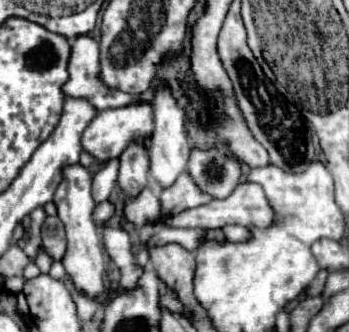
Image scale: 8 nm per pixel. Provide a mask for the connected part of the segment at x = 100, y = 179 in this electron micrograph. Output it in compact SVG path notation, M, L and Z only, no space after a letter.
M109 160L95 176L93 176L93 198L95 202L105 202L113 190L113 186L117 184L117 168L119 168L119 160Z

